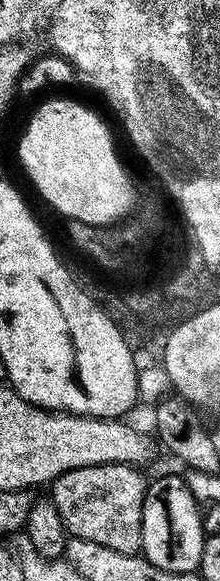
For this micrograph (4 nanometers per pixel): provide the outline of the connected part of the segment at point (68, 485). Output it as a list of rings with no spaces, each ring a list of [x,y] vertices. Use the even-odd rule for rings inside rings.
[[[97,465],[96,467],[80,467],[76,471],[68,471],[52,482],[52,502],[59,512],[65,528],[71,538],[88,539],[92,543],[100,543],[104,547],[112,547],[112,551],[141,554],[142,551],[142,512],[146,498],[147,478],[142,478],[133,465]]]

